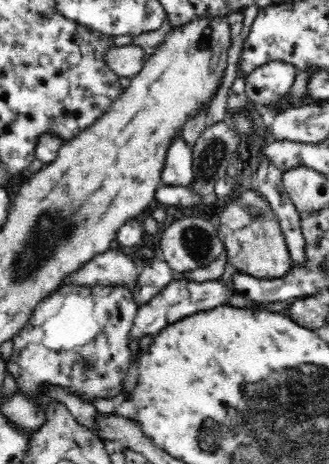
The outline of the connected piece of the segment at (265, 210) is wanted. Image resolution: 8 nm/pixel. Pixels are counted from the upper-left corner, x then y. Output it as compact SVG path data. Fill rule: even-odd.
M245 188L236 202L227 202L219 216L219 234L228 252L228 262L237 272L256 278L280 278L291 270L293 261L282 235L278 215L269 200L264 197L255 189Z

